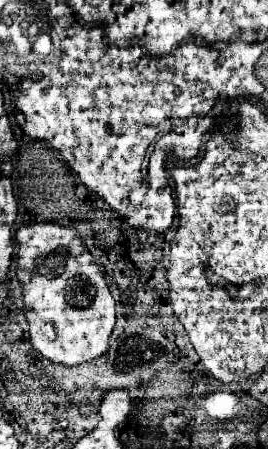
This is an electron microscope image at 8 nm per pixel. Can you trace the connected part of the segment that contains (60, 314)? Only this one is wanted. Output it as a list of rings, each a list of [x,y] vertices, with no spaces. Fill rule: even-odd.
[[[58,223],[24,225],[16,233],[16,279],[22,285],[30,343],[46,359],[62,365],[88,363],[108,351],[114,327],[114,299],[74,227]]]

